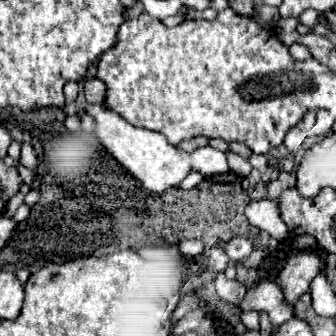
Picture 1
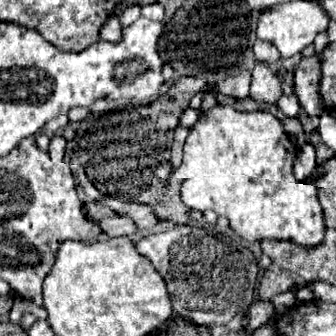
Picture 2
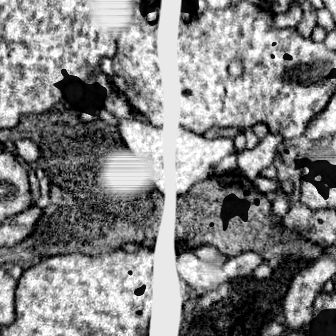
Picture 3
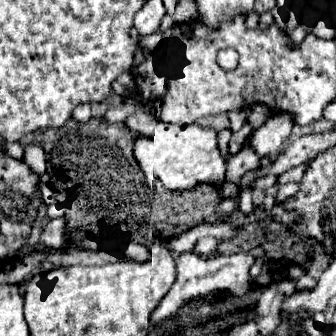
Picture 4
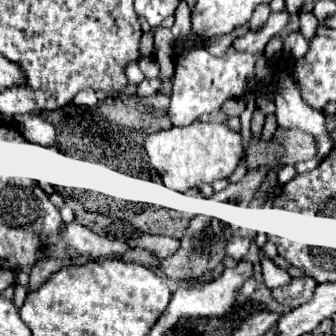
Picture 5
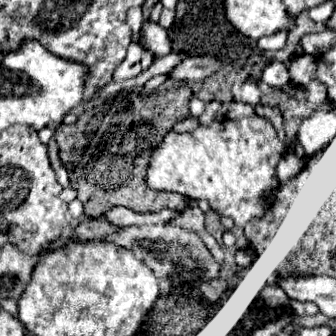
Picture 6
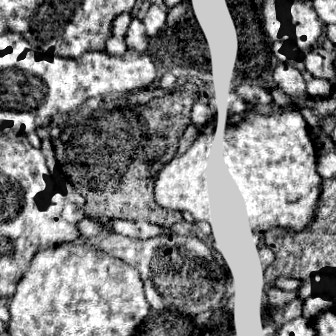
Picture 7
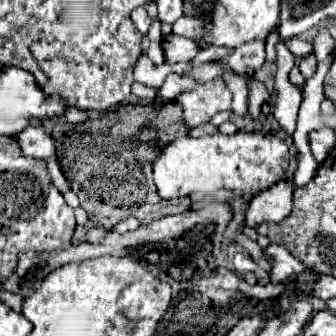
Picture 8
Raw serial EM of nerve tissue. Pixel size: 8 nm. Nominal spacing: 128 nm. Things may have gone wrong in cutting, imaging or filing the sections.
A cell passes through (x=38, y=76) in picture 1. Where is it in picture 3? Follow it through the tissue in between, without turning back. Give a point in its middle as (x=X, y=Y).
(x=49, y=25)

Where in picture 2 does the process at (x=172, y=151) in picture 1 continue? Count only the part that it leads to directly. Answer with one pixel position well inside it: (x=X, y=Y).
(x=237, y=168)

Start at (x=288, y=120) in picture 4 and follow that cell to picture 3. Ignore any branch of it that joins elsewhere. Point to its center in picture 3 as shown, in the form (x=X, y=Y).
(x=251, y=162)

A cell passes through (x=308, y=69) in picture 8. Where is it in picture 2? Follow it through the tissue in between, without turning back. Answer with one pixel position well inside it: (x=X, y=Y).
(x=290, y=107)

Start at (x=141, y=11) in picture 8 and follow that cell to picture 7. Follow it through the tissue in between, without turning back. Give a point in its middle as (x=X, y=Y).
(x=121, y=23)

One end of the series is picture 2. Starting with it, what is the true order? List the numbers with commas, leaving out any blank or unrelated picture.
2, 7, 6, 8, 5, 4, 3, 1

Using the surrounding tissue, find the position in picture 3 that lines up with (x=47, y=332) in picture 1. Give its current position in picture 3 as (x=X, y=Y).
(x=42, y=325)

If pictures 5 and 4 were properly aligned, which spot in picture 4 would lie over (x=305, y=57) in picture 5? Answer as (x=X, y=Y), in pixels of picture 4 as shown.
(x=301, y=64)

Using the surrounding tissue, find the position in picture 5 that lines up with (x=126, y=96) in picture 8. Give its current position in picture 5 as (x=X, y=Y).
(x=129, y=87)

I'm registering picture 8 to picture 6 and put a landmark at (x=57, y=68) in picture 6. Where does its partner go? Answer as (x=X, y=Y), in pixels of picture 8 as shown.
(x=61, y=72)

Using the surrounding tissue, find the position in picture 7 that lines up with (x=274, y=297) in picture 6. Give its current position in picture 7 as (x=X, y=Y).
(x=279, y=290)

